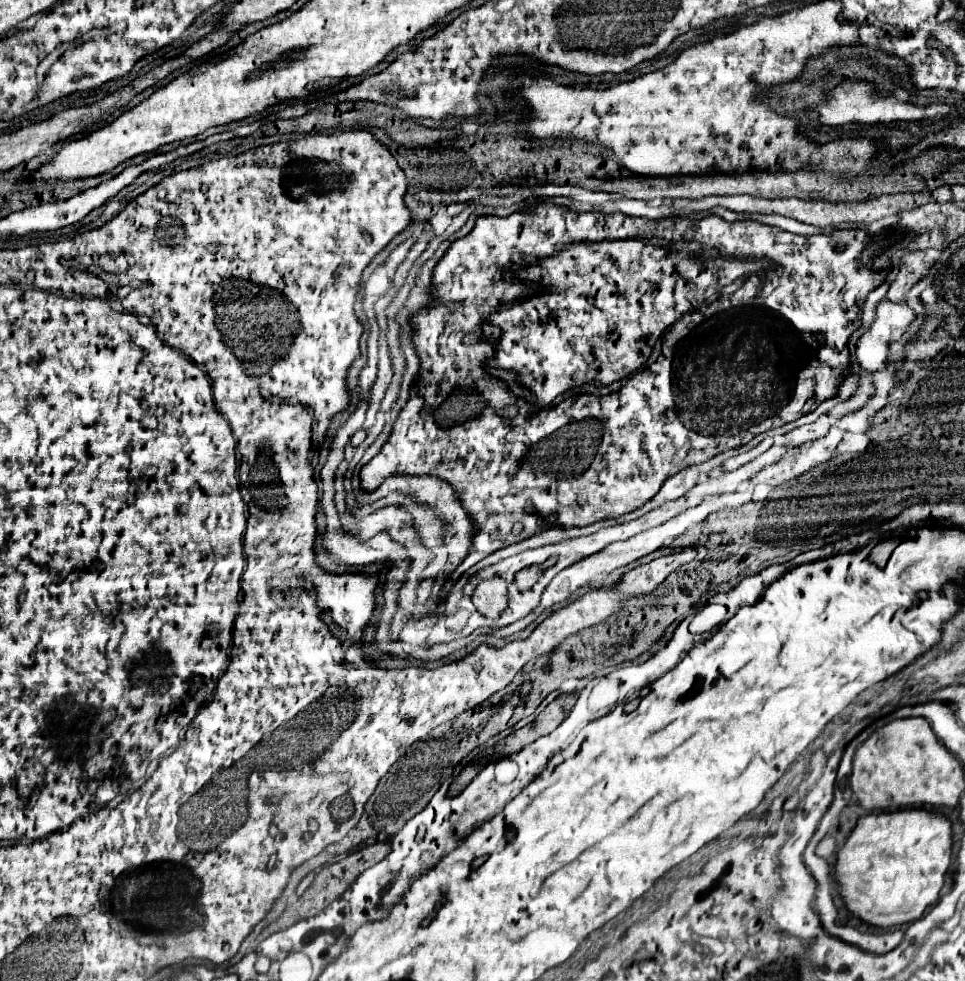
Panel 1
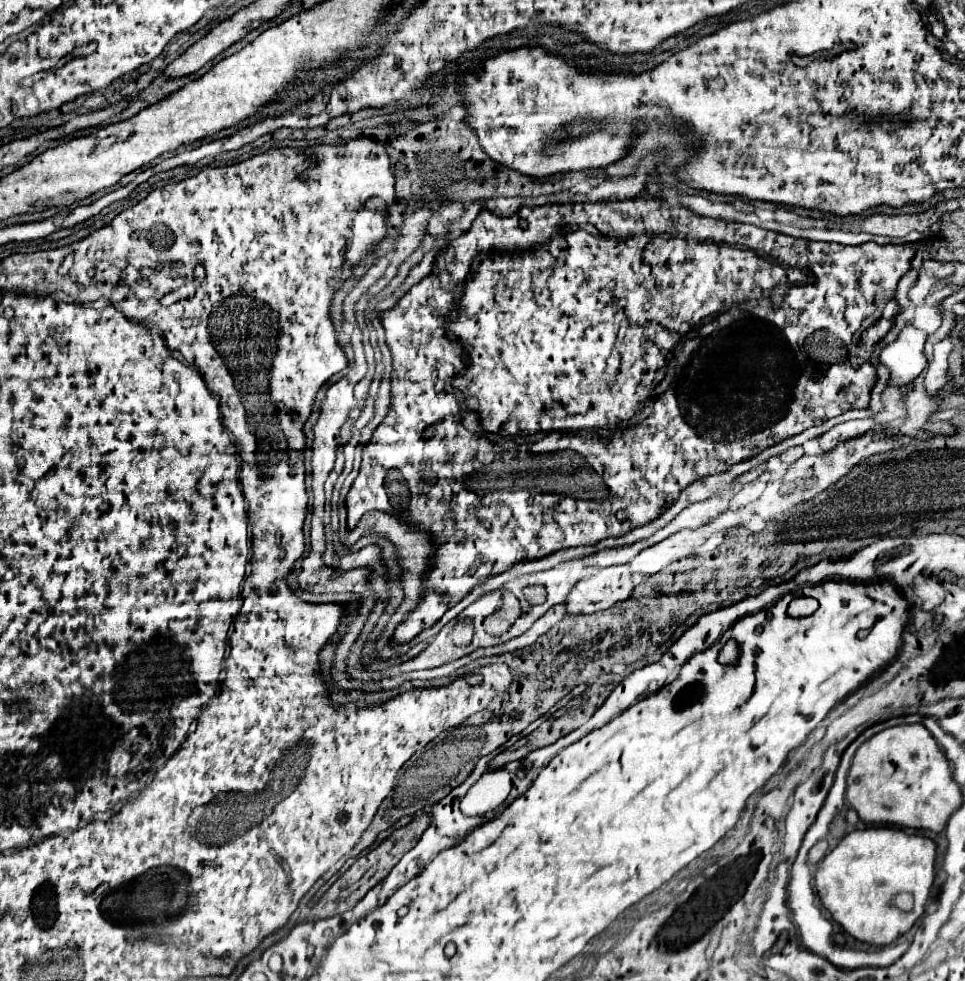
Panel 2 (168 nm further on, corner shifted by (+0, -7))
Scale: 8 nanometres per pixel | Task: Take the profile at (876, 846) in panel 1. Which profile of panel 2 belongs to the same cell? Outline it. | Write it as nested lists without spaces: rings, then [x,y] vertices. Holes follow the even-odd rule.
[[[868,827],[848,833],[822,859],[814,879],[822,905],[852,937],[870,945],[888,945],[900,935],[904,935],[924,915],[924,905],[930,897],[930,887],[934,883],[934,869],[936,869],[936,841],[932,841],[930,837],[908,835],[898,827]],[[900,893],[910,893],[914,897],[914,905],[910,911],[902,911],[900,907],[892,905],[894,897]]]

